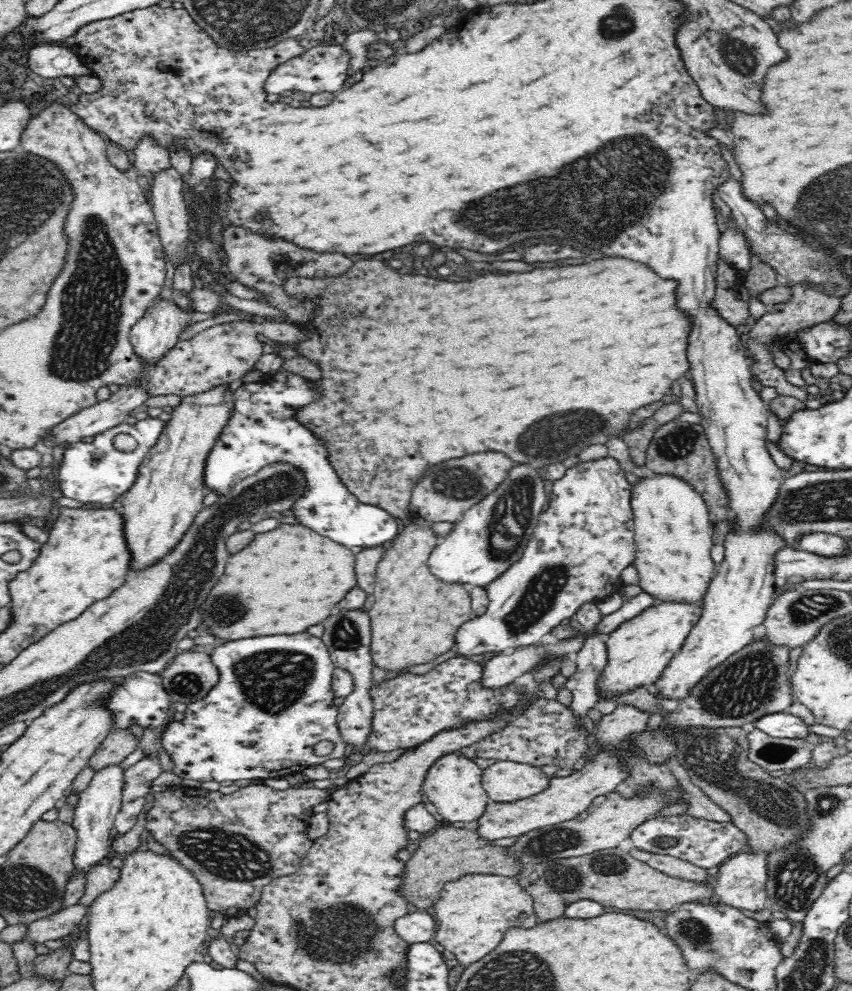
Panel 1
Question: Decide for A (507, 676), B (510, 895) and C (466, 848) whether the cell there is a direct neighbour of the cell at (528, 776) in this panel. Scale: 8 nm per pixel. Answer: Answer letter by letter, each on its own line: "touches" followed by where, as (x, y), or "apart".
A: apart
B: apart
C: apart

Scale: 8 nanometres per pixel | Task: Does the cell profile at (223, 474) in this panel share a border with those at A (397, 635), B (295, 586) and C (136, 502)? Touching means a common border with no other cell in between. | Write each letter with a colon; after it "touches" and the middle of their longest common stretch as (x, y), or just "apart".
A: touches (391, 539)
B: touches (324, 535)
C: touches (215, 440)

